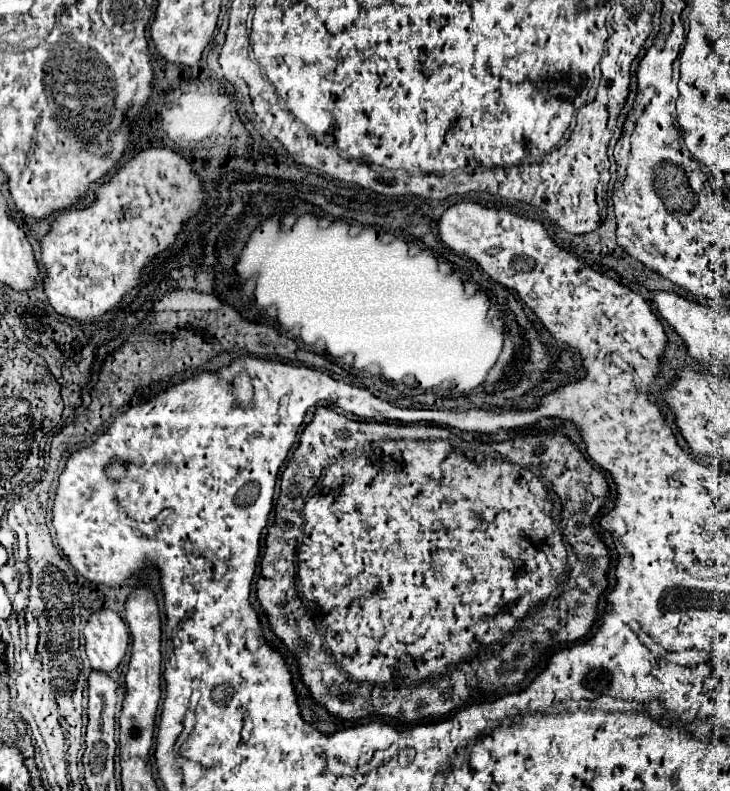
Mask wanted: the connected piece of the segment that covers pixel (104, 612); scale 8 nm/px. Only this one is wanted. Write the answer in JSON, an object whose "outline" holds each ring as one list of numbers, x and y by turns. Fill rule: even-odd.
{"outline":[[109,607,95,611,85,625,85,651,93,669,111,673,125,657,129,629]]}

